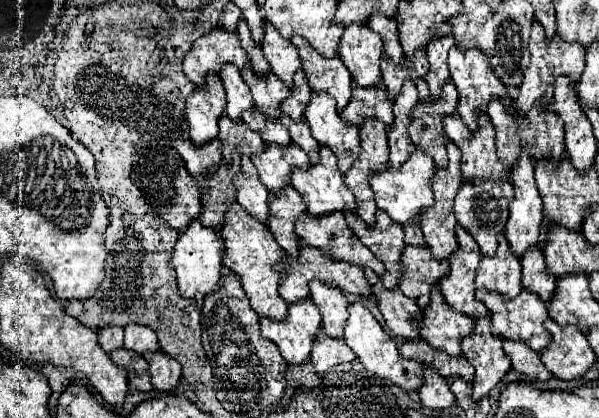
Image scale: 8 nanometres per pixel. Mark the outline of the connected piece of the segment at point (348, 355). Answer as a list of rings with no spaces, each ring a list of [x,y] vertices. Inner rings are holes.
[[[325,333],[317,335],[311,351],[311,363],[317,373],[327,373],[331,367],[339,363],[351,363],[355,359],[355,353],[341,339],[329,339]]]

